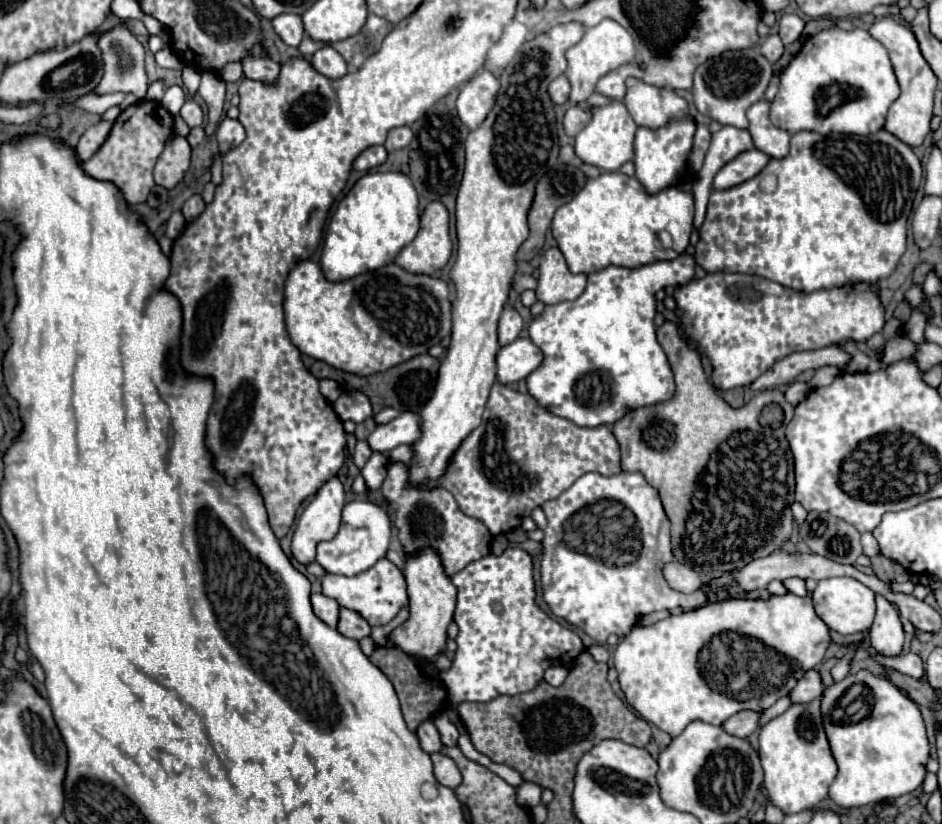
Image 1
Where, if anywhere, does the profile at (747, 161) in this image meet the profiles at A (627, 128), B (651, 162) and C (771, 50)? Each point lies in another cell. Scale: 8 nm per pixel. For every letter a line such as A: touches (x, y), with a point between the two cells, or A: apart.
A: apart
B: apart
C: apart

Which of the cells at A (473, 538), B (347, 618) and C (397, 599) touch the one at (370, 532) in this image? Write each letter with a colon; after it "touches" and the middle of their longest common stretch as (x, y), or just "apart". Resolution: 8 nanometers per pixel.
A: touches (390, 518)
B: apart
C: touches (358, 573)

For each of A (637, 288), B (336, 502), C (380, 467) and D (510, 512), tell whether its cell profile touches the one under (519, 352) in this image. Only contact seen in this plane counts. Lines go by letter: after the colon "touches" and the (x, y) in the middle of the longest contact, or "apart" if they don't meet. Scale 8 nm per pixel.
A: touches (541, 353)
B: apart
C: apart
D: touches (504, 383)

